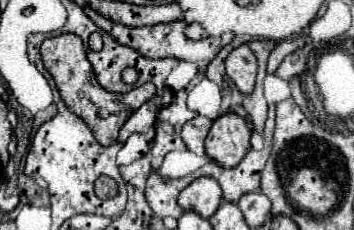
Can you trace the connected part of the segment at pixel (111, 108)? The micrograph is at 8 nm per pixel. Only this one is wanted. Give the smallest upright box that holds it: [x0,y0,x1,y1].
[41,34,155,146]

